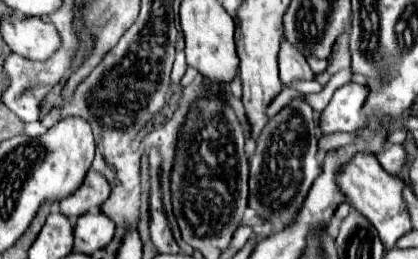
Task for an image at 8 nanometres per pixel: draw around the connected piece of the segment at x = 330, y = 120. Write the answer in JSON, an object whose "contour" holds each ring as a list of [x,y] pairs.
{"contour":[[[348,82],[342,88],[338,88],[330,100],[330,104],[320,114],[318,126],[322,134],[334,134],[334,132],[358,132],[362,128],[376,130],[380,128],[380,120],[362,116],[362,106],[368,98],[370,90],[368,86]]]}

